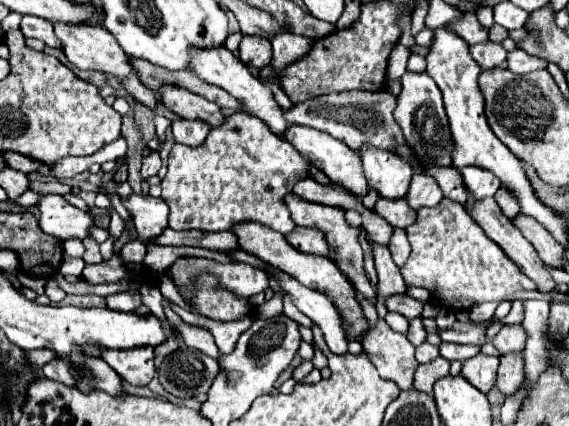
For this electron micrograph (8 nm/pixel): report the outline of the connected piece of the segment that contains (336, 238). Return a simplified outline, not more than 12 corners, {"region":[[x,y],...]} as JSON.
{"region":[[283,198],[297,226],[321,228],[337,266],[367,302],[377,292],[363,270],[359,230],[343,210]]}

